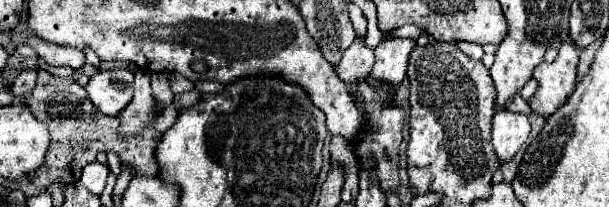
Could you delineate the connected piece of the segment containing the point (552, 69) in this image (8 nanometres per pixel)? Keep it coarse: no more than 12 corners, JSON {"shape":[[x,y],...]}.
{"shape":[[579,47],[537,65],[533,111],[549,117],[575,89]]}

